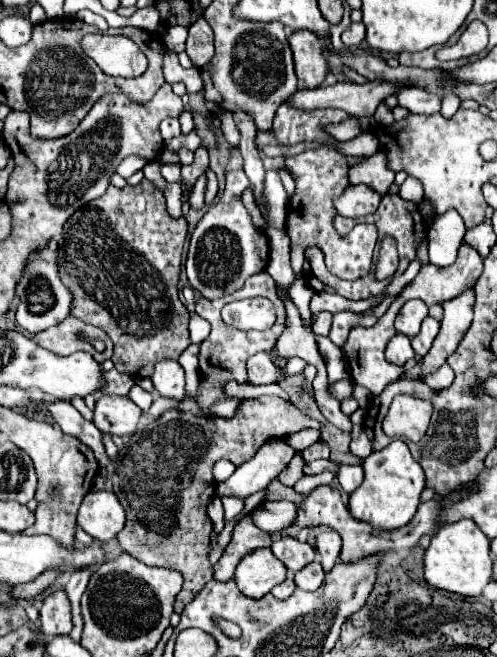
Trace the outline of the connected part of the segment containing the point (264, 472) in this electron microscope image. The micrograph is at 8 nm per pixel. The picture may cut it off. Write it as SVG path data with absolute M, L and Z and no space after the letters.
M285 438L267 440L251 460L235 470L235 474L227 482L217 484L217 490L219 494L235 494L243 498L265 490L269 482L277 478L277 474L291 462L293 456L295 450L287 444Z

